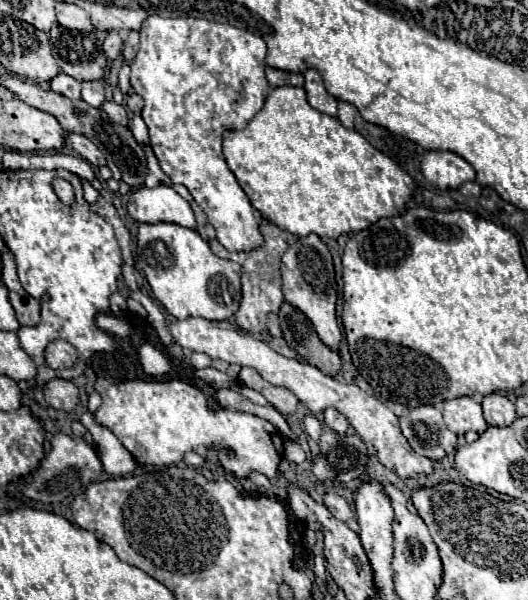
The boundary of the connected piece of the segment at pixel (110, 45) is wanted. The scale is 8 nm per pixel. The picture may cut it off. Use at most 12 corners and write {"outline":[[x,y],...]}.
{"outline":[[110,31],[102,41],[108,59],[116,59],[124,39]]}

